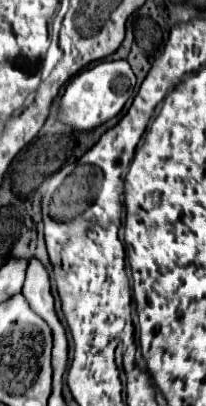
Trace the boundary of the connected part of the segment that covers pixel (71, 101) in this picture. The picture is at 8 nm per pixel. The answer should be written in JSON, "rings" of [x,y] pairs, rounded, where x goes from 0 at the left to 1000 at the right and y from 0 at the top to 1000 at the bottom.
{"rings":[[[558,148],[539,158],[461,158],[451,167],[422,167],[383,187],[364,187],[316,217],[316,232],[296,241],[286,296],[306,305],[354,310],[364,320],[451,320],[490,300],[587,276],[587,266],[607,261],[607,251],[646,227],[646,212],[655,212],[655,182],[617,158],[617,148]]]}

